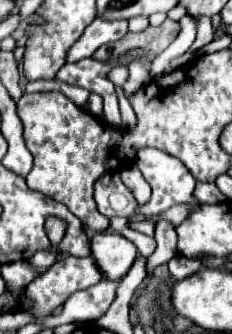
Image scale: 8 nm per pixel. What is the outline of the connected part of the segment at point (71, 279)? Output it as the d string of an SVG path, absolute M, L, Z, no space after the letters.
M61 256L51 270L37 276L29 286L27 294L33 298L33 316L49 316L55 308L69 298L75 290L89 288L103 280L103 272L97 268L91 256Z

